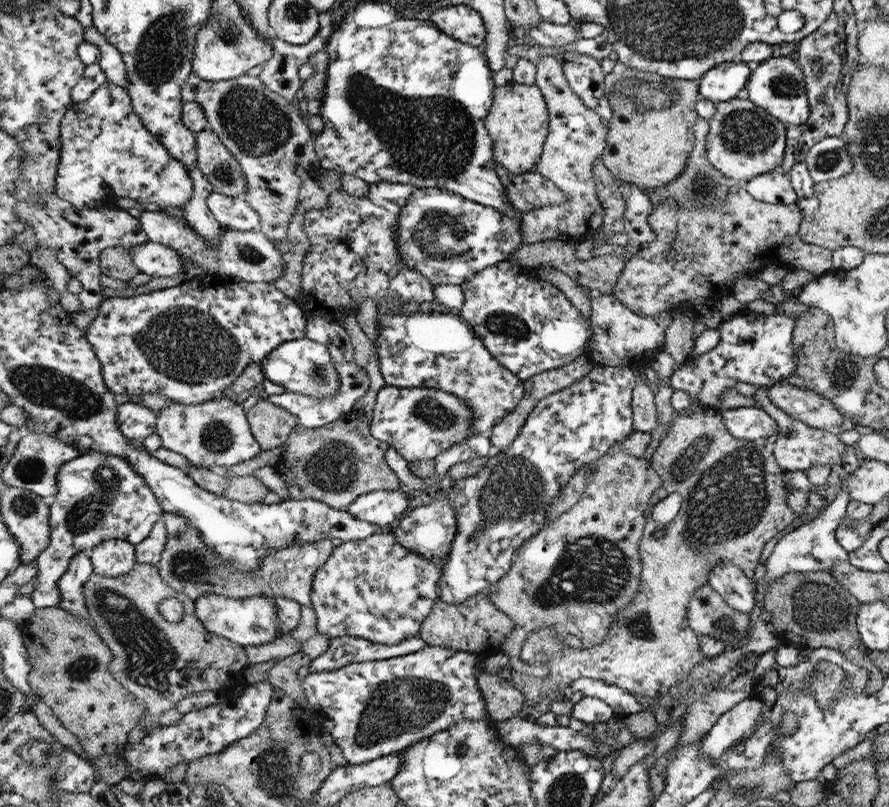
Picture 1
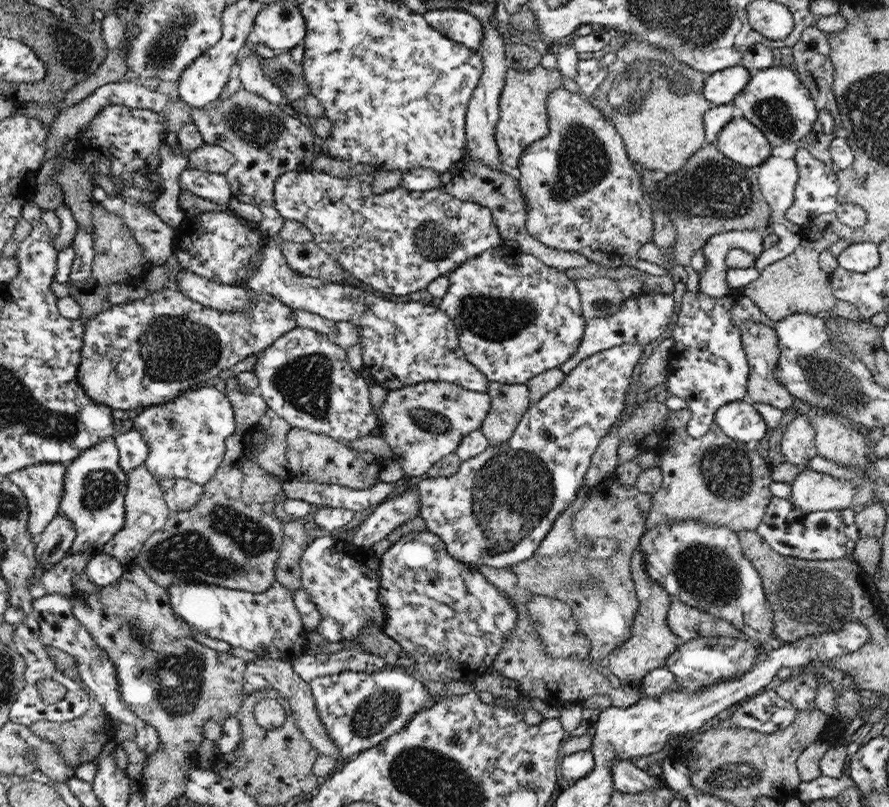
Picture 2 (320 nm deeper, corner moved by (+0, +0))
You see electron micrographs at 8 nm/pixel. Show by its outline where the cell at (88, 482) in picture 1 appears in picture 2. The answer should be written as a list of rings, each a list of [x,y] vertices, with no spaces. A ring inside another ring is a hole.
[[[114,437],[104,439],[69,464],[61,510],[75,522],[78,536],[71,554],[103,551],[108,541],[123,529],[126,521],[127,474],[119,464],[119,450]]]

